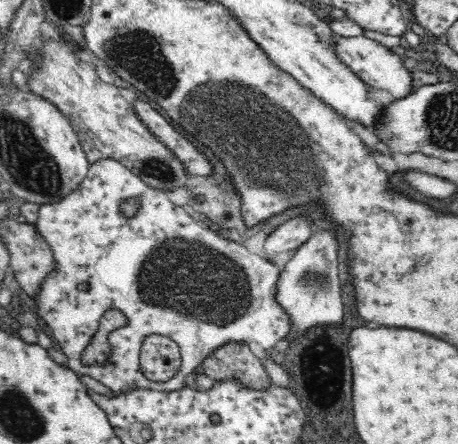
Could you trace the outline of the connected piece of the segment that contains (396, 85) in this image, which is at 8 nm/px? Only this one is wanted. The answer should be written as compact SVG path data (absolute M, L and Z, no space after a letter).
M363 34L349 38L335 35L335 38L337 38L337 43L335 43L337 54L365 84L371 85L371 88L375 87L375 89L383 89L383 91L391 93L396 100L403 99L409 93L414 92L411 72L405 68L404 61L391 48L387 48Z

